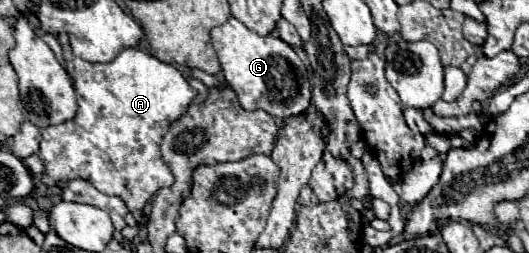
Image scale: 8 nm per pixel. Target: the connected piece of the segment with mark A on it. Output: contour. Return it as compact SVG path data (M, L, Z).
M58 34L58 42L62 46L62 54L64 54L68 72L74 78L78 114L70 122L64 122L58 126L48 126L42 132L40 158L42 158L46 170L40 176L40 180L46 182L48 186L54 186L54 182L58 182L58 180L74 180L74 178L88 180L100 192L122 198L124 204L128 206L130 214L136 218L136 222L144 224L144 212L142 212L144 204L150 200L152 194L156 194L158 188L174 184L174 176L168 170L168 166L164 164L162 154L160 154L162 136L166 134L170 124L188 110L190 102L196 96L196 90L192 90L188 86L186 78L172 64L160 62L158 58L154 58L142 50L126 48L108 64L90 64L72 54L66 34Z

